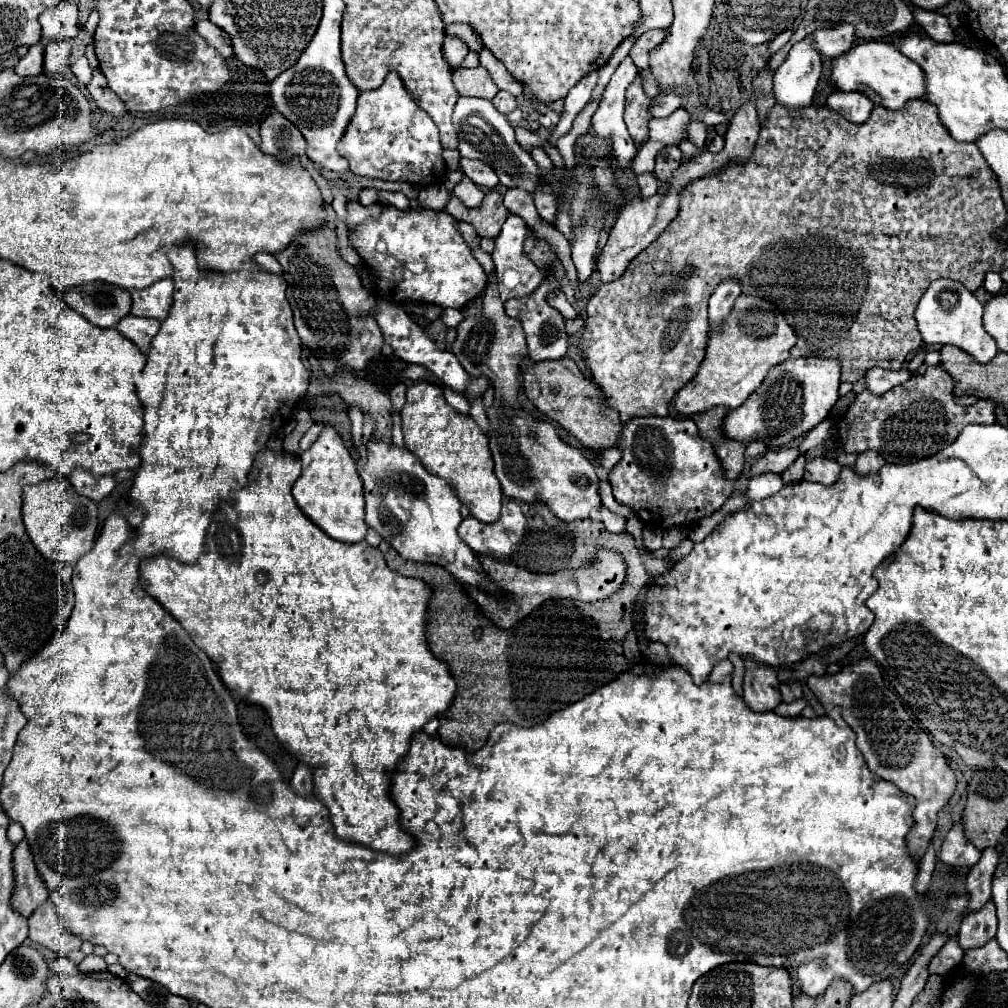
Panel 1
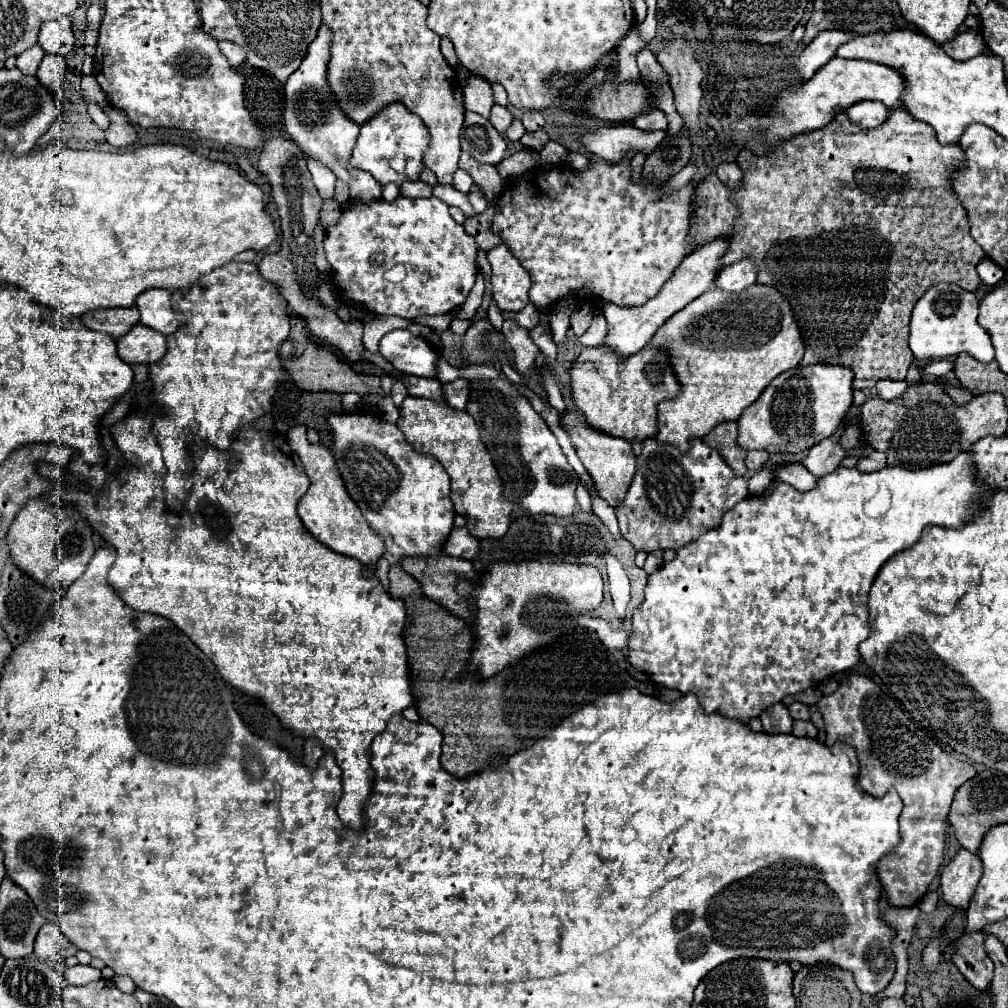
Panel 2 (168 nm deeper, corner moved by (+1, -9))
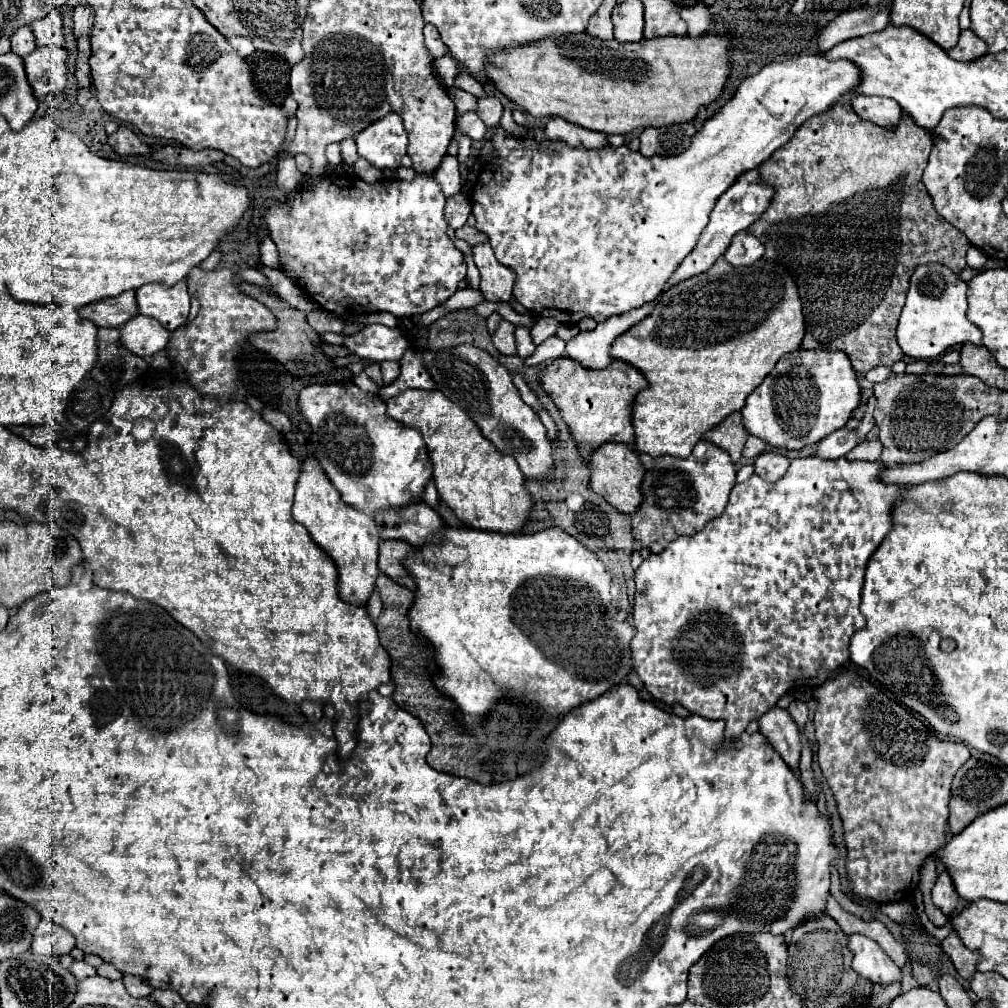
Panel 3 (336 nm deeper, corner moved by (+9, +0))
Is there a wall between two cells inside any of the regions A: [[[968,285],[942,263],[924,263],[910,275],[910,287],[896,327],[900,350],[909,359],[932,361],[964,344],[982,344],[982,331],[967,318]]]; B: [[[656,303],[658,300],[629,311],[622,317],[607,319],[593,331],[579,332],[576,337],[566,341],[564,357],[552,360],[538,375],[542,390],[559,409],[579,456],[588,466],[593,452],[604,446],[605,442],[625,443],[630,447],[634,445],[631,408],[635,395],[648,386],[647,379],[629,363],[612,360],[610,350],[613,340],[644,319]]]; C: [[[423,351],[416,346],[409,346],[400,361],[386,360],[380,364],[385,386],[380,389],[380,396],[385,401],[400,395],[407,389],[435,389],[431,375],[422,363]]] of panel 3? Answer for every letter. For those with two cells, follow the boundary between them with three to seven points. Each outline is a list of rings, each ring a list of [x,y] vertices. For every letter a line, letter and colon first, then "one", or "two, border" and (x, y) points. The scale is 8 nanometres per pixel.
A: one
B: two, border (564, 357), (570, 358), (588, 369), (603, 368), (612, 360)
C: two, border (398, 362), (399, 371), (397, 376), (385, 386)

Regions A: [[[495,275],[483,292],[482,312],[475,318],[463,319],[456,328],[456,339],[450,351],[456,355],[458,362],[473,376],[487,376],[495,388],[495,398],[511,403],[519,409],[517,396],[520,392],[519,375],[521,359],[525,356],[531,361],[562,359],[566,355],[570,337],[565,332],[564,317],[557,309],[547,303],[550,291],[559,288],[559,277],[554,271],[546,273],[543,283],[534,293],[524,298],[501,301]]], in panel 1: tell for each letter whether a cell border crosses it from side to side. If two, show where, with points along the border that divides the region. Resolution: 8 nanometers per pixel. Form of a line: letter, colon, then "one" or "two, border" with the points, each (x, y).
A: two, border (504, 302), (504, 311), (510, 317), (514, 317), (521, 325), (527, 355)

